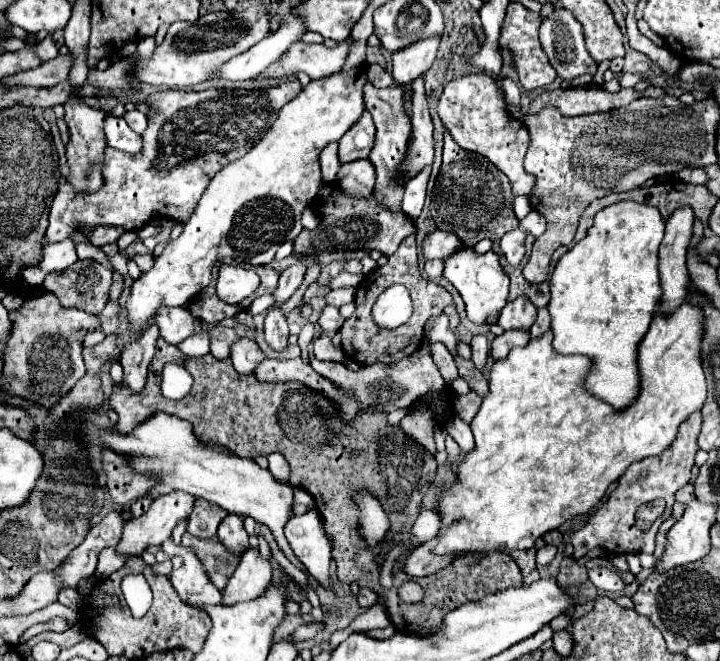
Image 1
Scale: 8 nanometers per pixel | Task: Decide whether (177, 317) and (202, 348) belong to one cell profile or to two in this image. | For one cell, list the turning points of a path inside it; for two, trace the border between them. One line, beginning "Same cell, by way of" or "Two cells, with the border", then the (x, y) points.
Two cells, with the border (178, 346), (185, 339), (187, 339), (187, 337), (190, 337), (191, 335), (196, 335), (198, 332), (201, 332), (206, 328)

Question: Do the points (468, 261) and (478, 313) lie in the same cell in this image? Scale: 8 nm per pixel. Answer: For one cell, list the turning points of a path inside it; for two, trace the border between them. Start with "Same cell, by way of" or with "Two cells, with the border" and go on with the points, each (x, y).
Same cell, by way of (470, 287)

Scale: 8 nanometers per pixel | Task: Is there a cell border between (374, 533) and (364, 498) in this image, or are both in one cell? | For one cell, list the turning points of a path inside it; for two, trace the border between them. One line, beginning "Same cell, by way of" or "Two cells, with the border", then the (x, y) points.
Same cell, by way of (372, 516)

